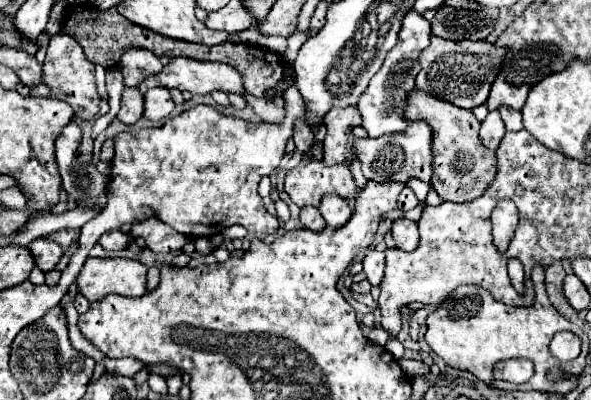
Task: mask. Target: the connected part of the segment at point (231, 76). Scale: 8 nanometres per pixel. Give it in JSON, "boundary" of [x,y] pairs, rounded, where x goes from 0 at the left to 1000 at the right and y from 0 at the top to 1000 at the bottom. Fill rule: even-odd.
{"boundary":[[[289,145],[289,155],[279,165],[272,185],[266,185],[279,220],[299,220],[316,225],[323,235],[357,235],[360,225],[374,230],[394,230],[404,240],[415,240],[408,185],[374,155],[327,155],[323,145]]]}

